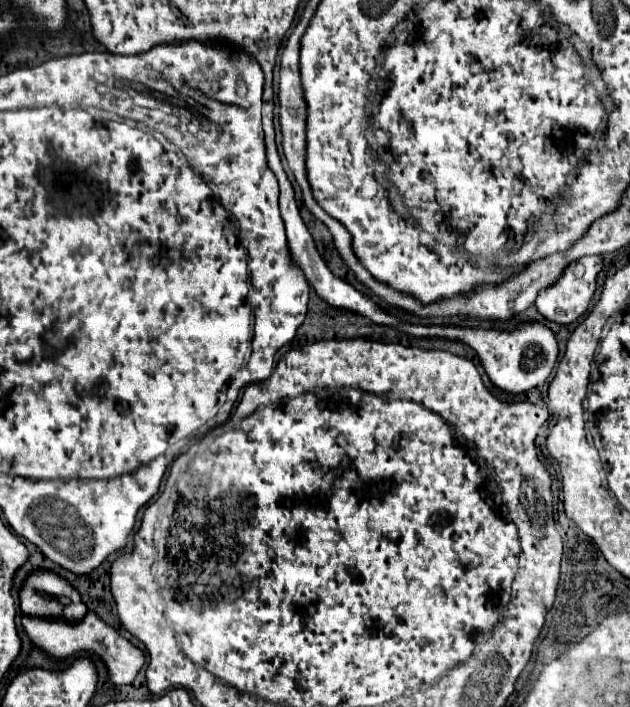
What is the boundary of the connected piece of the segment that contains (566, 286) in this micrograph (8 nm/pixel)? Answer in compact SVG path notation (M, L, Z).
M581 257L579 261L571 263L565 269L565 275L551 289L545 289L543 293L539 293L539 297L535 301L537 311L551 323L569 325L569 323L577 321L589 307L589 301L591 301L593 291L595 291L595 279L597 279L599 271L601 271L601 257Z

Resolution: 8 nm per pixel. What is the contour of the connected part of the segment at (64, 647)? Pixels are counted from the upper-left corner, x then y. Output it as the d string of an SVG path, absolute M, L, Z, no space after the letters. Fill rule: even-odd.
M87 613L85 619L79 625L63 625L63 621L35 621L29 617L23 617L23 627L27 631L27 635L31 637L31 641L43 651L47 653L47 657L51 659L67 659L67 657L75 657L79 653L95 653L101 657L101 661L107 667L107 675L109 681L117 687L121 685L129 685L139 669L145 663L143 653L131 645L127 639L123 639L113 627L109 627L107 623L103 623L95 613Z

